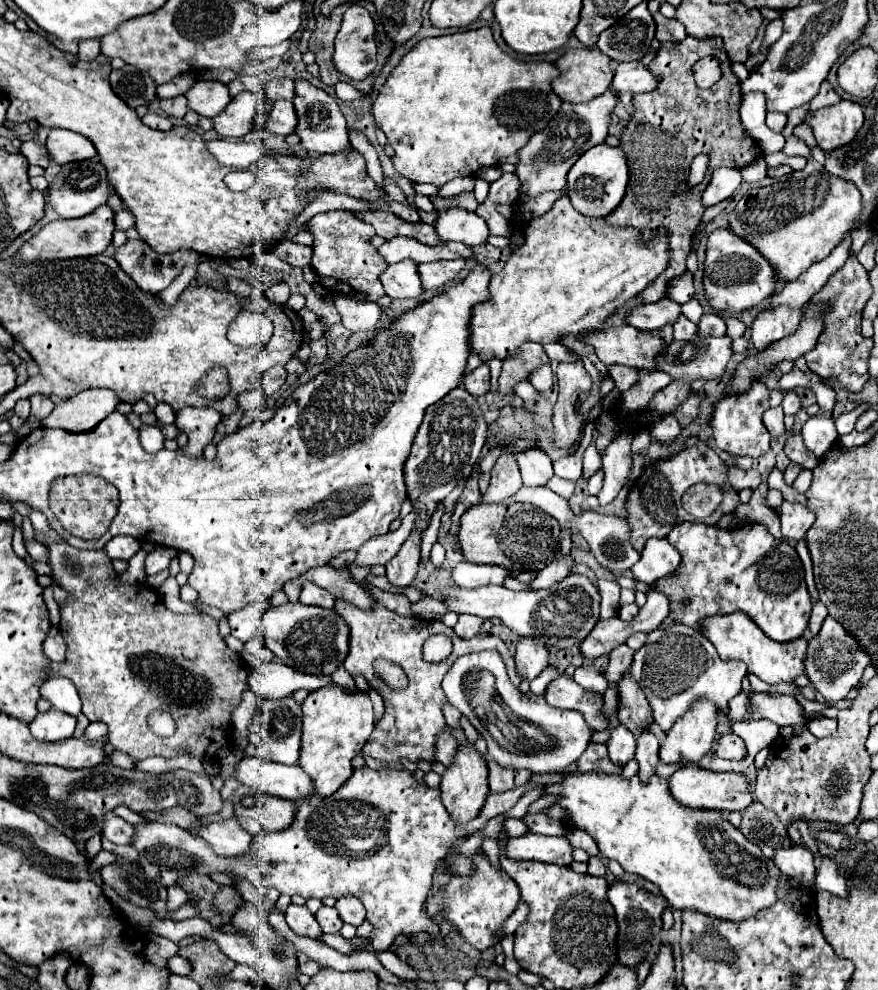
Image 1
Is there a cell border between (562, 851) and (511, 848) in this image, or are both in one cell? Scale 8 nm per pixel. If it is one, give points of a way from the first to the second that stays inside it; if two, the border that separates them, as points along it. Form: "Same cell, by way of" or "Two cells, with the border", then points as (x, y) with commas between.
Same cell, by way of (557, 848)

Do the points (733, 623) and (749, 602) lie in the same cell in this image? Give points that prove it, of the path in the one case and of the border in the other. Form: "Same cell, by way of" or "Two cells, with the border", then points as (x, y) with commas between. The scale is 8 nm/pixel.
Two cells, with the border (701, 631), (702, 622), (705, 619), (712, 616), (725, 616), (740, 611), (750, 616), (762, 629), (762, 632), (772, 640), (789, 642), (802, 637)

